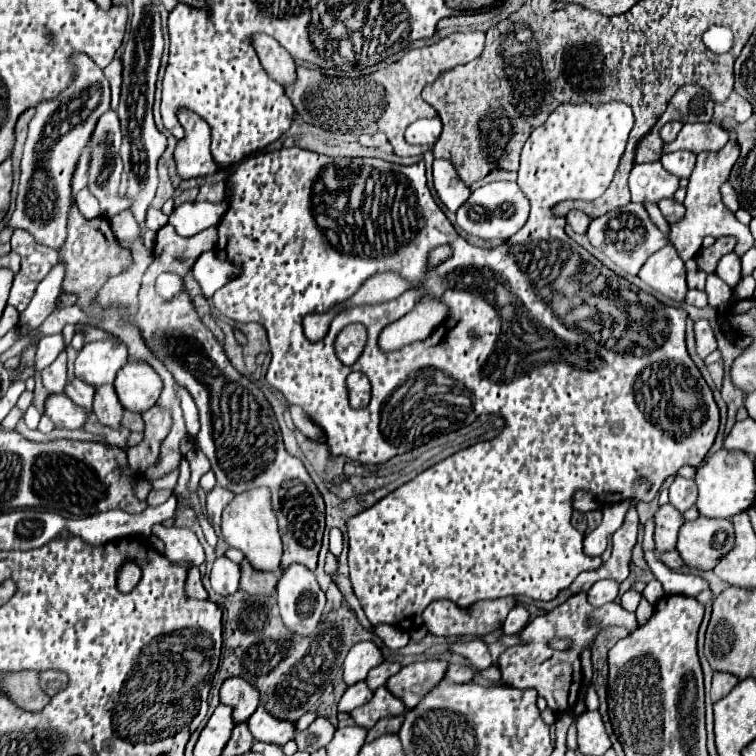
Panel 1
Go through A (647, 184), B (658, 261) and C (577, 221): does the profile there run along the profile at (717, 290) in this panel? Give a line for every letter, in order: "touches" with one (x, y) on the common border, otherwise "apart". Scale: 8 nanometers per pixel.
A: apart
B: apart
C: apart

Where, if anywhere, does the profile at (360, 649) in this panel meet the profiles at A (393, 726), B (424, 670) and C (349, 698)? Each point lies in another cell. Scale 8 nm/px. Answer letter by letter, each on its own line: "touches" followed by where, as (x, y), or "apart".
A: apart
B: apart
C: touches (356, 682)

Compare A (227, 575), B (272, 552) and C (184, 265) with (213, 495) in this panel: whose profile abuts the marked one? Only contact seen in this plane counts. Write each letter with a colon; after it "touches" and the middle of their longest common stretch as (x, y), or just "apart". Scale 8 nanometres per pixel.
A: apart
B: touches (223, 509)
C: touches (226, 488)

